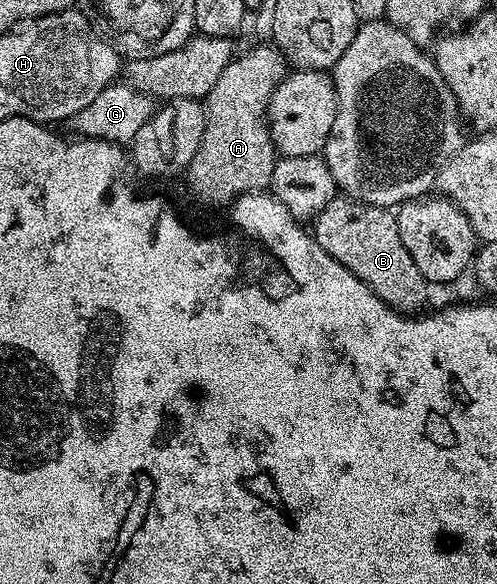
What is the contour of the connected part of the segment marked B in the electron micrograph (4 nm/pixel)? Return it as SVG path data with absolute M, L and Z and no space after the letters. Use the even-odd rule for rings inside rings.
M335 196L318 213L318 217L313 219L312 233L320 248L324 248L324 252L331 254L340 264L344 264L344 268L348 268L352 276L368 284L373 294L380 296L380 300L387 302L399 314L410 316L423 309L421 306L426 302L428 283L420 268L416 268L416 260L412 260L408 248L404 248L404 240L400 240L398 219L393 209L385 206L369 206L363 202L356 202L353 198Z

